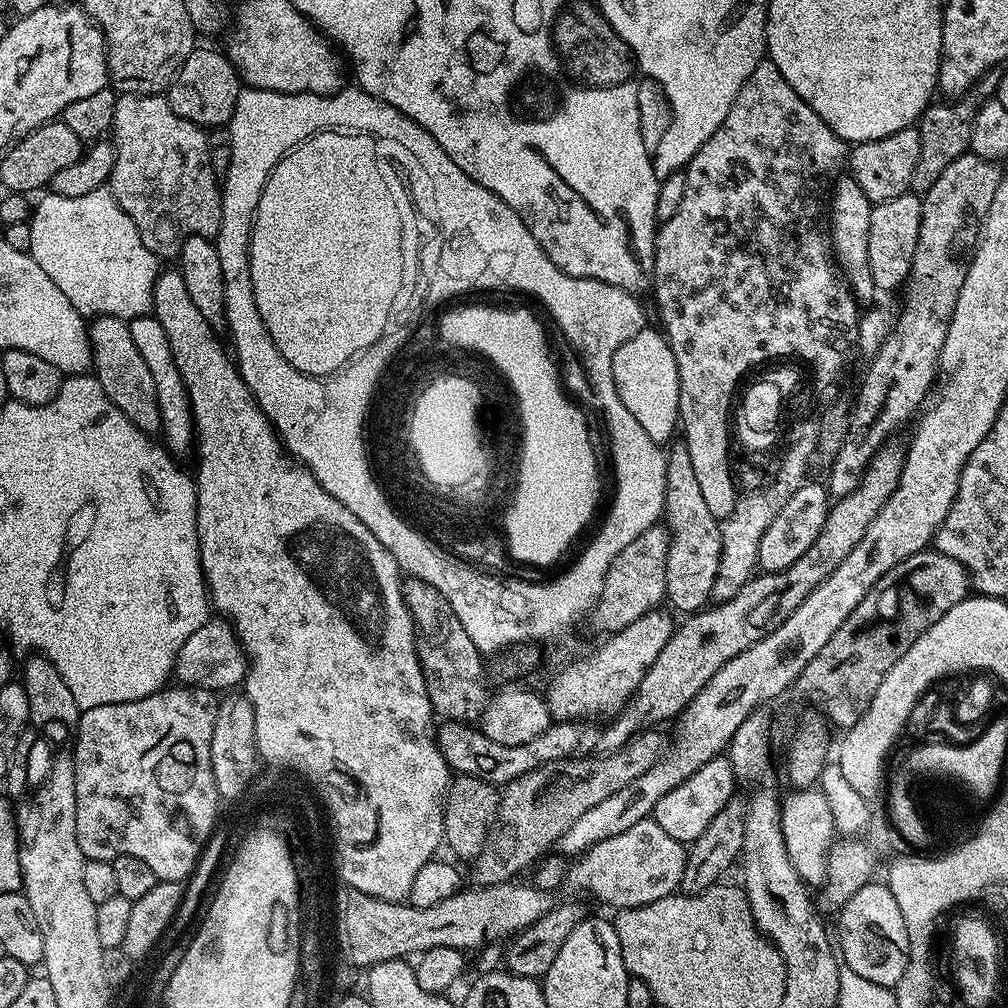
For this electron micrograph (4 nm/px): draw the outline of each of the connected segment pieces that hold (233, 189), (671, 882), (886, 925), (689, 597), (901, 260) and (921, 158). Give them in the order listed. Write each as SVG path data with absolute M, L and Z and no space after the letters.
M352 86L341 88L340 91L335 92L333 96L319 96L318 94L310 94L309 92L282 92L277 94L270 90L250 87L245 87L243 91L241 90L238 94L235 117L231 123L227 125L227 130L230 134L230 142L234 146L234 151L230 154L230 166L226 173L226 179L228 179L228 188L226 184L226 198L221 199L220 202L222 206L222 222L218 226L218 234L214 238L214 243L218 250L218 262L222 262L222 278L224 279L224 322L226 325L226 333L228 332L229 336L227 336L227 339L230 341L230 348L234 353L234 363L237 370L240 372L241 378L248 383L248 388L253 394L256 405L264 411L266 418L272 423L272 427L275 428L276 435L279 436L280 442L284 445L288 455L291 456L293 460L303 464L304 467L309 468L314 474L314 478L318 478L320 485L330 494L334 494L334 498L338 498L338 502L342 502L342 506L346 506L346 510L350 510L350 514L354 514L372 533L374 533L378 538L378 542L382 542L382 546L386 546L386 550L390 550L390 554L396 559L397 564L400 565L405 573L408 573L411 577L421 580L422 582L432 584L432 576L434 576L434 574L424 570L428 564L432 566L432 556L440 556L440 564L456 564L456 562L444 558L443 553L438 550L438 546L436 546L434 542L425 543L424 540L420 539L420 536L413 535L409 533L406 528L403 528L402 525L393 518L392 512L388 512L388 508L384 508L384 500L380 500L380 496L376 496L376 488L372 488L372 480L368 480L368 472L364 472L364 456L360 456L360 412L364 412L368 388L352 388L348 400L344 400L344 405L340 408L312 408L312 404L308 404L308 376L304 372L299 372L294 366L290 366L290 362L286 362L286 358L282 358L278 346L274 346L274 342L270 338L270 334L262 322L262 314L258 314L258 308L254 302L254 290L250 282L250 254L248 251L250 250L250 238L252 237L252 217L254 215L254 209L258 206L258 202L260 201L260 196L257 194L256 188L263 188L263 186L258 186L258 182L266 182L266 178L268 177L268 175L262 174L260 170L264 170L264 164L275 164L274 162L270 162L268 158L276 156L281 160L285 152L289 152L291 148L297 148L302 141L309 140L312 136L316 135L317 132L323 132L325 130L347 130L350 126L352 126Z
M643 820L575 857L570 884L576 892L592 892L594 899L609 904L612 910L637 908L658 902L658 898L671 896L679 889L685 859L685 845L670 838L662 826Z
M866 882L853 896L839 909L840 940L838 936L838 952L843 963L854 974L862 974L862 978L869 982L878 982L878 986L895 989L900 979L906 976L906 966L910 963L908 958L908 945L910 940L906 936L906 922L902 918L902 910L898 910L898 898L889 890L887 883L872 884Z
M676 442L667 449L666 455L663 519L672 537L666 558L666 600L678 611L684 612L680 614L691 614L701 611L712 600L712 587L718 578L718 566L722 558L722 524L714 518L714 514L710 514L702 498L694 466L690 463L690 450L686 450L683 442Z
M911 191L902 193L898 198L890 198L890 202L872 205L868 261L870 278L874 278L874 286L881 293L892 292L900 287L903 289L909 283L914 250L918 246L918 226L922 226L922 200Z
M1003 67L987 68L981 72L980 77L972 82L970 90L966 90L963 96L955 97L948 104L933 102L925 108L918 121L920 134L920 149L918 150L918 166L914 166L914 178L912 179L911 191L916 194L923 194L938 182L938 174L954 162L954 158L964 155L969 151L968 143L972 133L972 123L983 106L985 100L995 97L998 90L998 82L1006 75Z

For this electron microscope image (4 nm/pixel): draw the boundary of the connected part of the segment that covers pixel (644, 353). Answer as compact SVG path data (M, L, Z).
M645 330L630 338L630 342L614 350L612 373L616 393L618 398L622 398L622 406L634 414L634 419L646 429L650 438L654 438L656 444L667 445L675 432L677 435L680 422L678 362L674 362L674 350L668 345L668 337L660 330Z

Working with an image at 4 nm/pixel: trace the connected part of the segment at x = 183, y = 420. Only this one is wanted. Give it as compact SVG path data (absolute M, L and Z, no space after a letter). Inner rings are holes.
M149 314L139 316L128 323L130 338L134 341L134 346L145 359L146 366L149 367L150 376L154 379L154 390L158 399L158 410L161 425L161 435L164 436L163 443L169 453L188 453L193 449L195 443L195 424L192 420L192 408L189 406L189 398L186 394L185 384L182 376L174 363L173 355L170 351L170 342L167 341L166 330L158 322L155 316Z

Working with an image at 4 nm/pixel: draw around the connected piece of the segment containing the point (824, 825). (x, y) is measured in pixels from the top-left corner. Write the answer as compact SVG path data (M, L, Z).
M815 787L792 790L789 793L789 796L783 797L780 805L780 825L786 842L786 850L790 854L790 862L794 862L794 870L798 870L798 874L805 884L823 885L824 881L828 879L828 861L832 854L833 843L838 836L836 833L838 821L836 815L832 813L832 803L829 802L823 791L817 790Z

